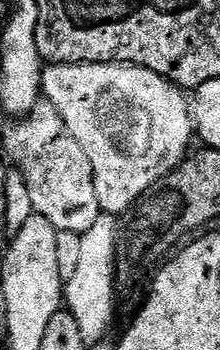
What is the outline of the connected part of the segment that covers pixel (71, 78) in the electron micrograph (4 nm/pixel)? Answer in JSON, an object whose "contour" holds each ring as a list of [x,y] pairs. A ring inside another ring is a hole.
{"contour":[[[84,62],[80,66],[49,65],[43,71],[42,94],[46,101],[54,104],[54,108],[60,113],[70,136],[74,136],[74,140],[78,140],[78,148],[82,148],[82,152],[86,152],[86,160],[90,160],[90,168],[94,172],[94,192],[98,192],[98,204],[103,213],[113,216],[127,214],[143,194],[149,193],[152,187],[157,186],[166,175],[174,173],[181,162],[189,157],[188,145],[191,144],[192,138],[194,142],[194,110],[190,105],[189,95],[175,82],[158,76],[158,72],[150,72],[150,68],[129,66],[126,62]]]}

